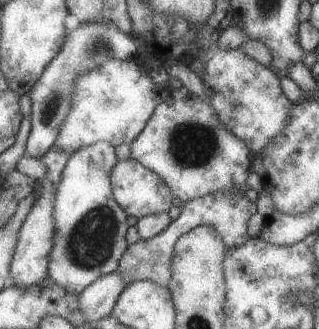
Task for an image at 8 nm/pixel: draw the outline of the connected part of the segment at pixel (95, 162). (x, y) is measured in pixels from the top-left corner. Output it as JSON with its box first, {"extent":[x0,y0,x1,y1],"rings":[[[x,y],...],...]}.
{"extent":[49,141,130,296],"rings":[[[110,141],[80,148],[73,153],[58,188],[55,205],[57,236],[49,275],[59,286],[79,296],[97,279],[116,272],[130,247],[126,241],[130,229],[128,214],[114,195],[111,178],[119,161],[117,147]]]}

